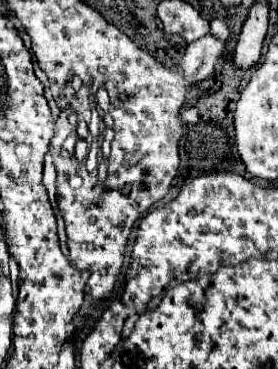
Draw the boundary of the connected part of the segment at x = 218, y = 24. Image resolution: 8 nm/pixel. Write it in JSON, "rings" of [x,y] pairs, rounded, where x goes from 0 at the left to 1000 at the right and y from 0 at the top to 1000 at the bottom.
{"rings":[[[766,51],[759,57],[759,95],[773,95],[773,100],[788,100],[788,106],[817,106],[824,100],[824,73],[817,73],[817,62],[802,57],[802,51]]]}

